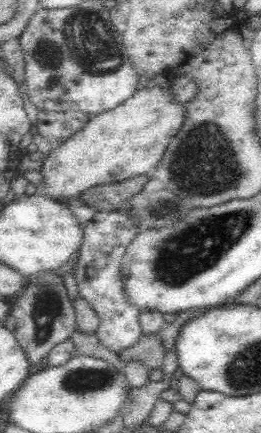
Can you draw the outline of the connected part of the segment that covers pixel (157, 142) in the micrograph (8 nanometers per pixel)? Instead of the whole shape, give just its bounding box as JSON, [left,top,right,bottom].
[36,84,186,200]

